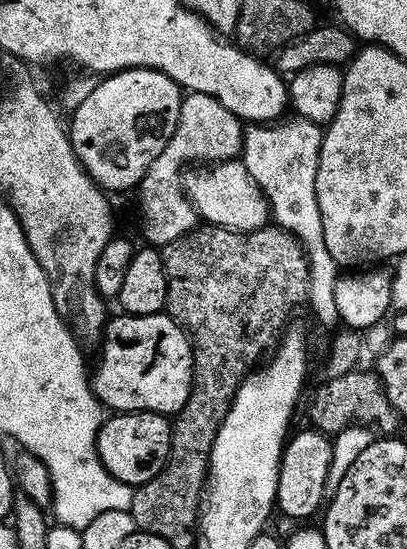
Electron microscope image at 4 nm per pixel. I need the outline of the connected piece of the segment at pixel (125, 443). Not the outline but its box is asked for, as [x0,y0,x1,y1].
[96,410,172,487]

